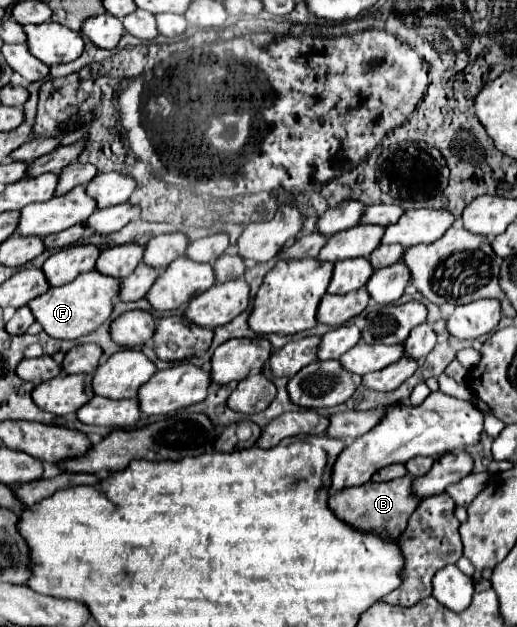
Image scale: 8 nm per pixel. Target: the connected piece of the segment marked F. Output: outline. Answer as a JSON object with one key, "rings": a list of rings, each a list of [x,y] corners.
{"rings":[[[87,271],[67,285],[51,287],[47,293],[35,297],[29,303],[29,307],[49,337],[79,339],[93,333],[99,325],[103,325],[111,317],[113,299],[119,297],[119,285],[121,285],[121,279],[117,277],[109,277],[99,271]]]}

